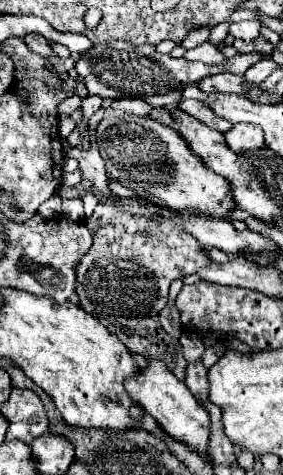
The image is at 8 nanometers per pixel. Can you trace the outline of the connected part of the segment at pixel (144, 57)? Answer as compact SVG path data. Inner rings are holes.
M113 41L93 45L89 51L81 53L81 59L75 63L75 71L85 81L89 95L99 95L101 99L143 99L153 107L165 107L173 101L181 101L181 91L185 85L199 83L201 79L223 71L245 75L245 71L261 59L263 55L259 53L243 53L229 57L223 65L205 65L187 61L185 57L175 59L171 55L163 55L149 43L131 45L125 41Z

